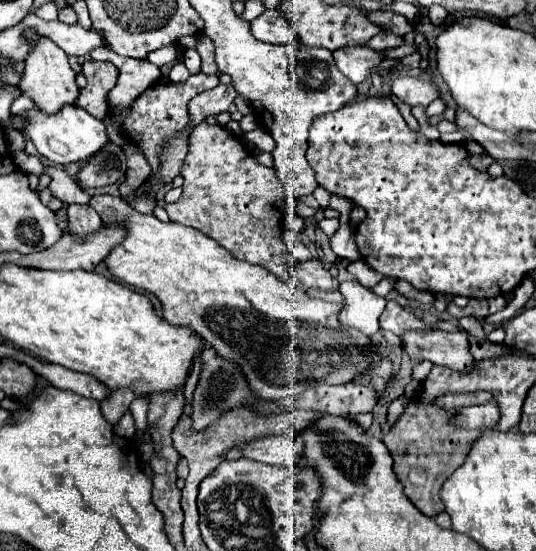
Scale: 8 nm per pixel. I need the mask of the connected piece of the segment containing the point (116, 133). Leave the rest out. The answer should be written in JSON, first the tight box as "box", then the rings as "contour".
{"box":[90,45,160,147],"contour":[[[100,45],[98,49],[92,49],[90,57],[110,61],[120,71],[116,87],[108,93],[108,115],[104,117],[104,125],[106,125],[110,141],[118,147],[124,147],[128,139],[124,137],[120,109],[130,109],[134,99],[138,95],[142,95],[152,83],[156,83],[156,79],[160,77],[160,69],[156,65],[148,63],[146,59],[136,61],[136,59],[118,57],[106,45]]]}

